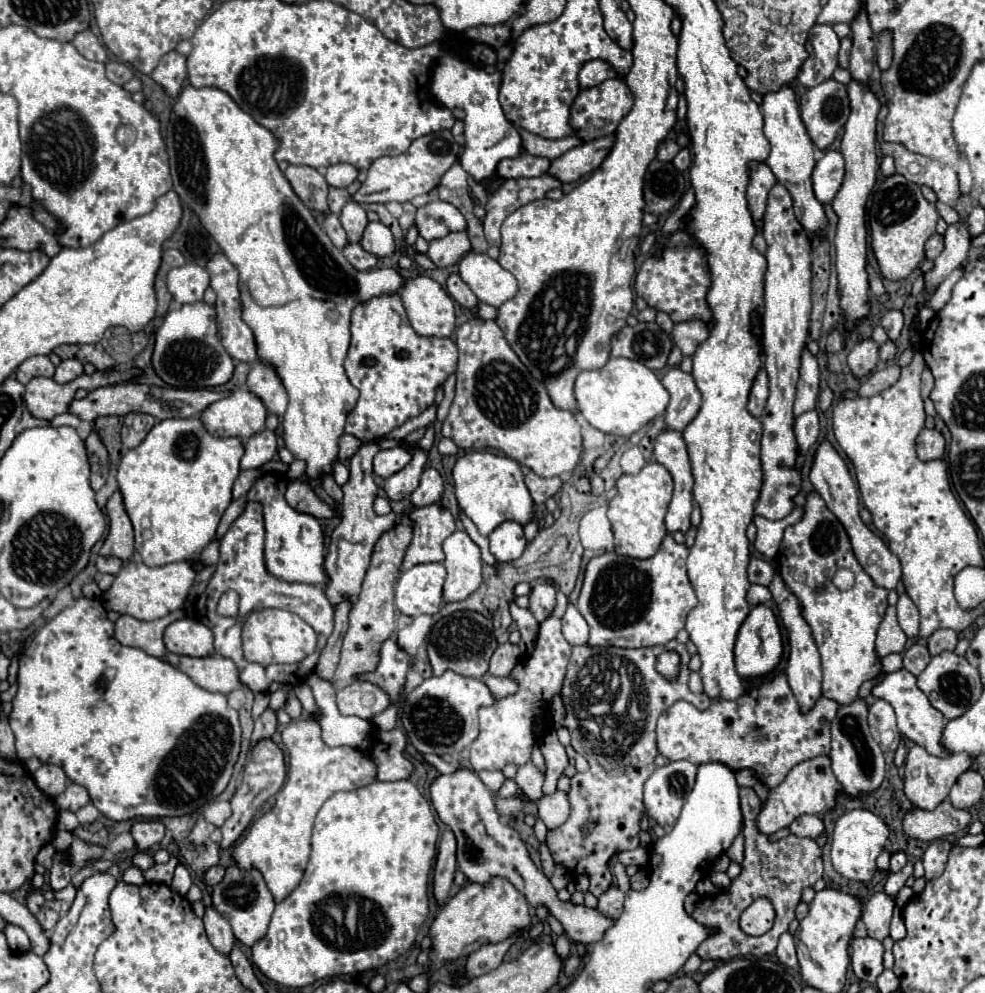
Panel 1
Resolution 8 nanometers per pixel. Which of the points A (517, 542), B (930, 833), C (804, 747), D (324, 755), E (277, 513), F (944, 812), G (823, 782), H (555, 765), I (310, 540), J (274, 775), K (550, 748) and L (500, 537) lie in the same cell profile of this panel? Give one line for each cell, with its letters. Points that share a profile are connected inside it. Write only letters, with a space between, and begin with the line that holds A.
A L
B F
C
D
E I
G
H K
J

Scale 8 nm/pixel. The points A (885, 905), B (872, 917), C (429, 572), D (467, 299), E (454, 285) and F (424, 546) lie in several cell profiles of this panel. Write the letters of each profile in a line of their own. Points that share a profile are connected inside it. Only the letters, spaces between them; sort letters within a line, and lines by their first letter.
A B
C
D E
F

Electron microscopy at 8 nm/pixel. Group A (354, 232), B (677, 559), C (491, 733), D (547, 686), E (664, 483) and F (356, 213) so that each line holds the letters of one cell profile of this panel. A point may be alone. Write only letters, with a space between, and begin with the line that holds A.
A F
B
C D
E

